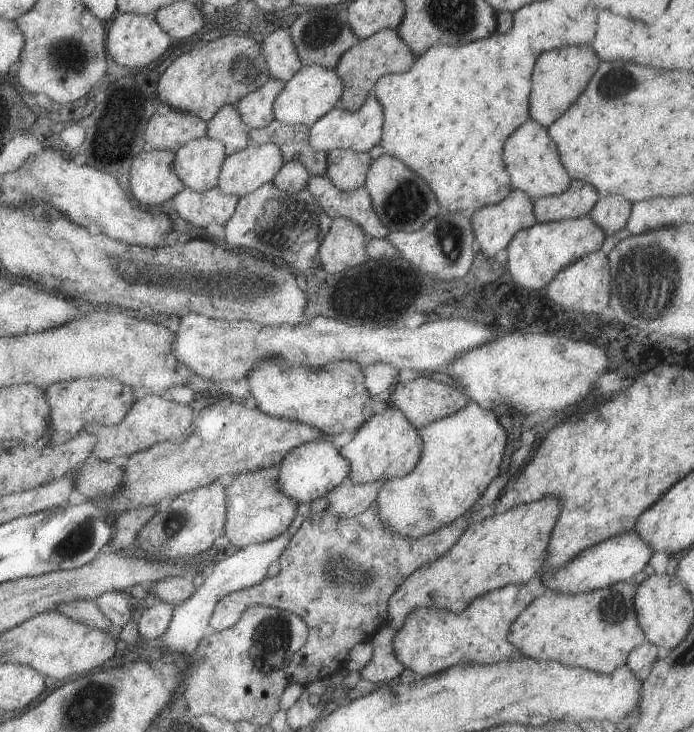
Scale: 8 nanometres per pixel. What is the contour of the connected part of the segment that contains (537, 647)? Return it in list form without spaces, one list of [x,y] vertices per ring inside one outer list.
[[[619,581],[599,590],[561,594],[544,590],[510,622],[506,640],[527,658],[553,660],[563,666],[585,668],[597,674],[611,674],[625,665],[627,655],[645,635],[637,626],[633,594],[637,585]]]

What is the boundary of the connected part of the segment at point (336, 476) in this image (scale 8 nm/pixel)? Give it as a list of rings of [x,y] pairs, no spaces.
[[[311,441],[293,449],[279,465],[281,490],[297,504],[310,504],[314,500],[327,496],[350,476],[352,462],[337,450],[330,441]]]

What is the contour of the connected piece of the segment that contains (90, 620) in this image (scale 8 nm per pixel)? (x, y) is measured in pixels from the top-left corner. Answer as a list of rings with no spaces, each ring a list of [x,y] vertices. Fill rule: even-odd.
[[[95,599],[76,600],[69,602],[69,604],[61,604],[57,611],[69,616],[69,618],[97,628],[97,630],[105,630],[105,632],[115,636],[116,639],[121,638],[121,630],[118,630],[116,625],[103,614],[101,606],[97,604]]]

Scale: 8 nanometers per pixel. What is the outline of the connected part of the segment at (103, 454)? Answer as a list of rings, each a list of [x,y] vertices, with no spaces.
[[[145,392],[141,400],[136,400],[127,418],[117,426],[101,426],[101,424],[87,425],[85,430],[89,434],[96,434],[99,438],[94,457],[103,461],[118,460],[123,462],[131,455],[147,450],[160,442],[182,443],[189,438],[193,428],[195,410],[190,405],[179,404],[168,396]]]

